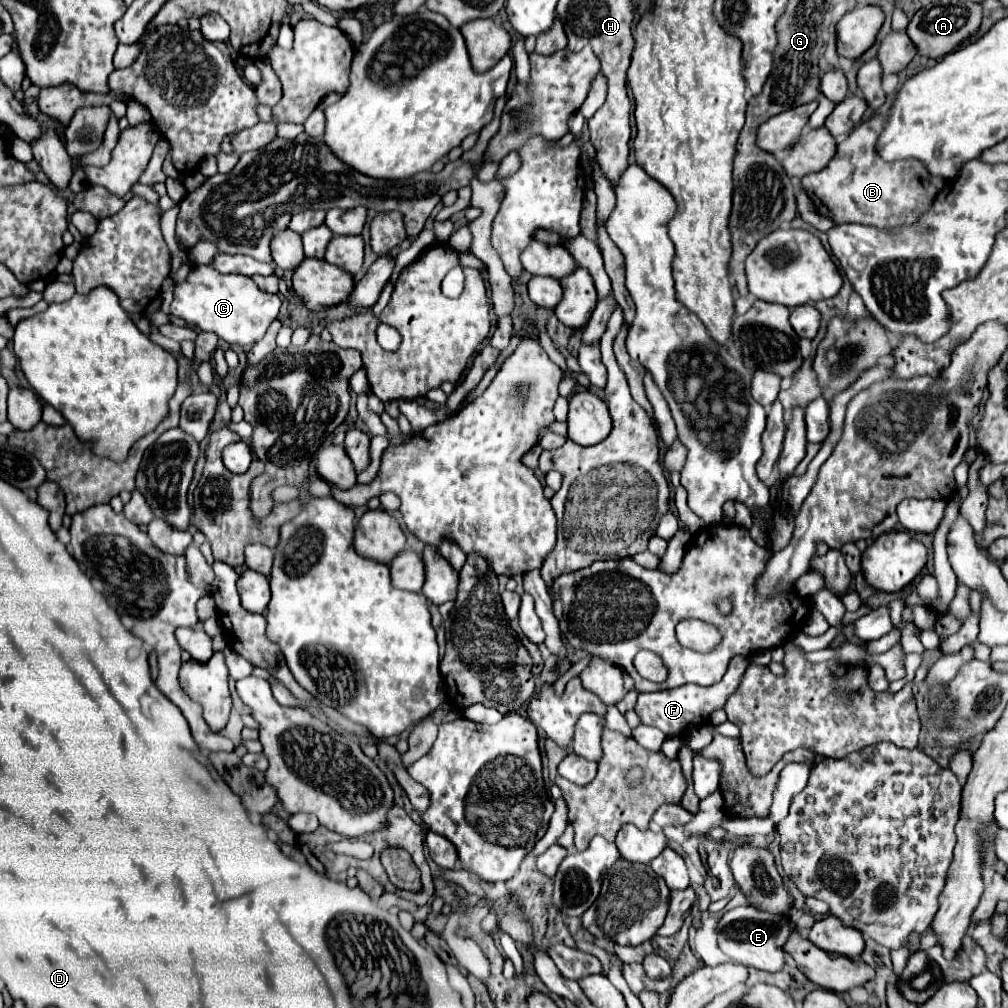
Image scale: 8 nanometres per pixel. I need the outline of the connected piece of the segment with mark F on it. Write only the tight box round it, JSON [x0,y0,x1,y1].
[635,657,749,737]

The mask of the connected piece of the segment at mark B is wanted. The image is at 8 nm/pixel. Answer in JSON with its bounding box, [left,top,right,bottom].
[801,115,943,231]

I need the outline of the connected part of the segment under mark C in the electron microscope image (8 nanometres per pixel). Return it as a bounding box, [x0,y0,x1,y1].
[171,265,279,345]

